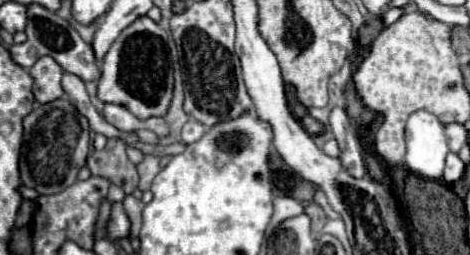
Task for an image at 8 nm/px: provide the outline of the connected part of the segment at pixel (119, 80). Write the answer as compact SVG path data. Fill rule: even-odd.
M139 16L113 42L101 62L101 78L97 82L97 98L125 106L131 114L145 120L149 116L163 116L171 102L173 68L167 48L169 34L149 16Z

